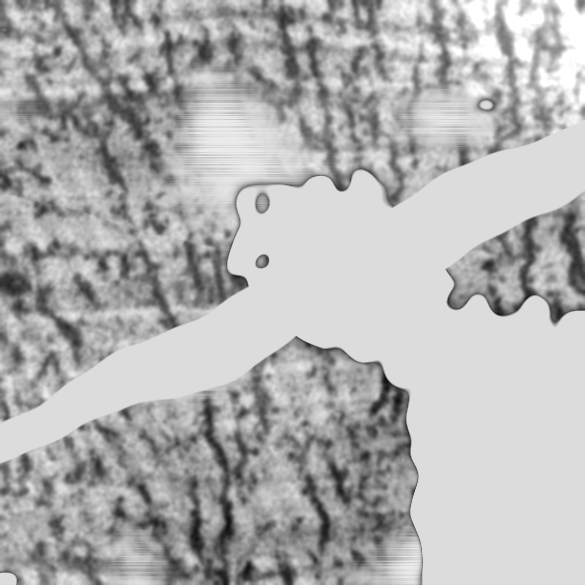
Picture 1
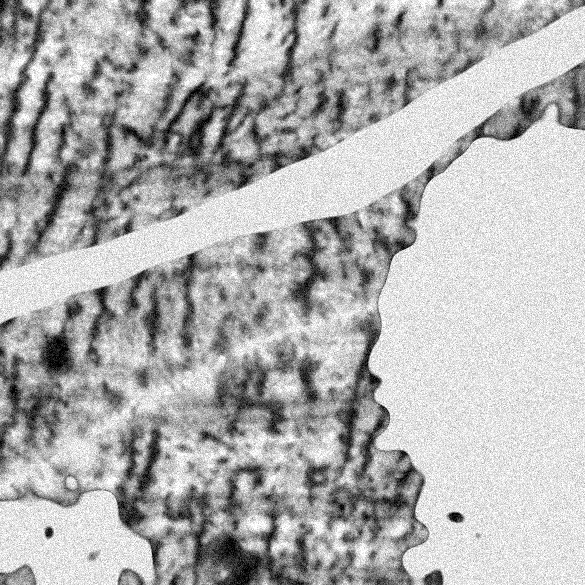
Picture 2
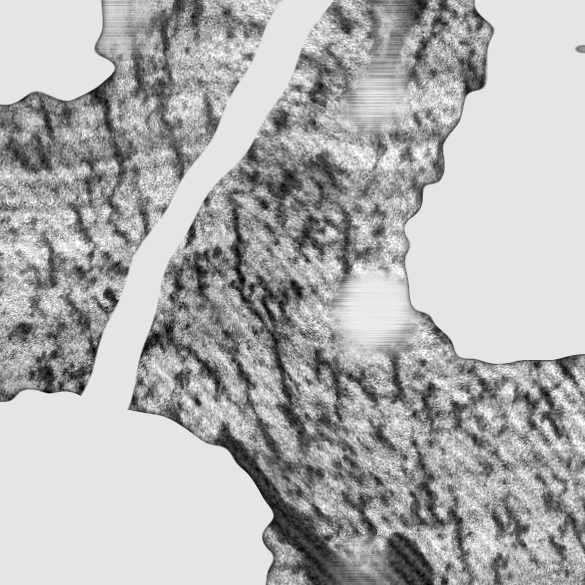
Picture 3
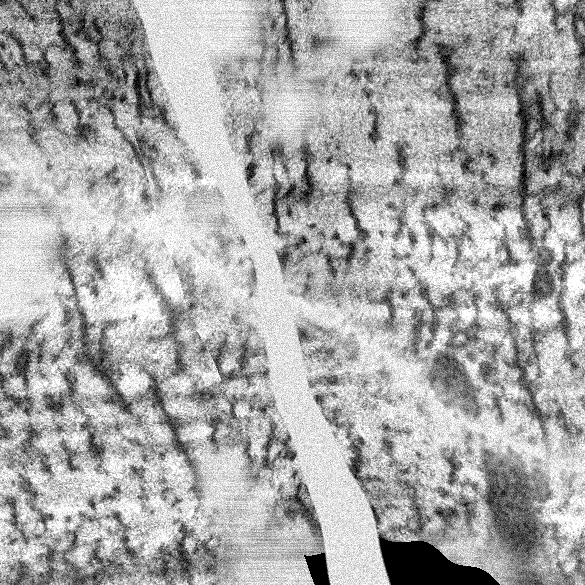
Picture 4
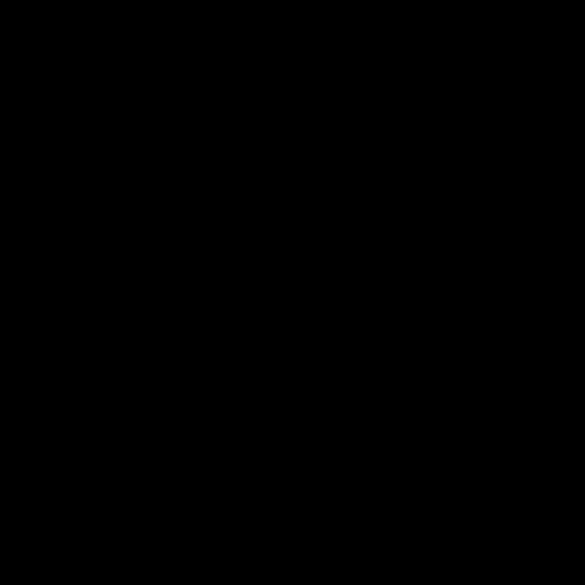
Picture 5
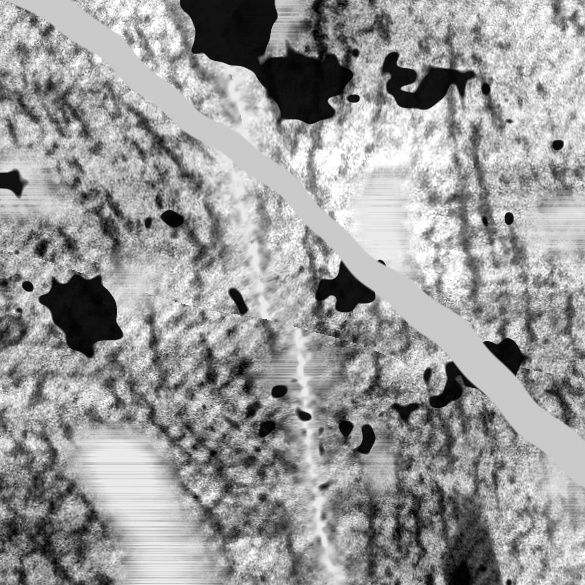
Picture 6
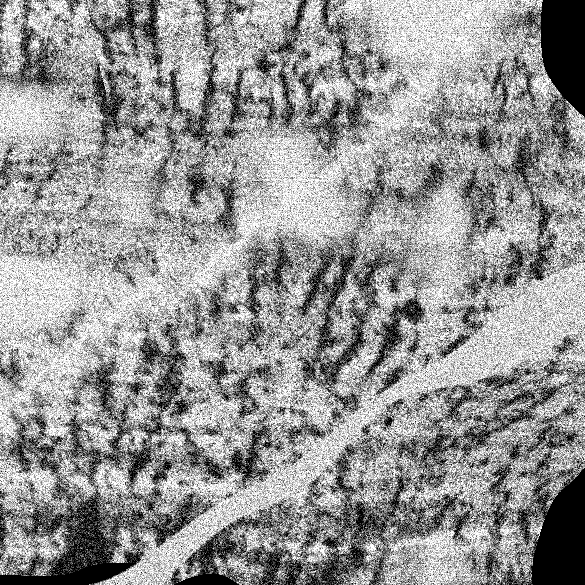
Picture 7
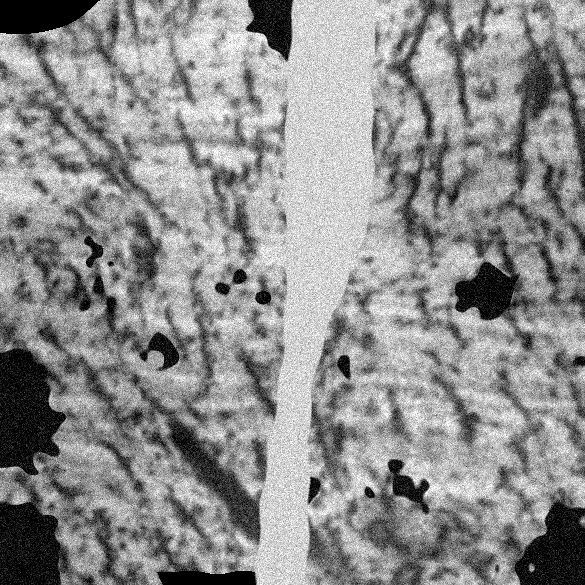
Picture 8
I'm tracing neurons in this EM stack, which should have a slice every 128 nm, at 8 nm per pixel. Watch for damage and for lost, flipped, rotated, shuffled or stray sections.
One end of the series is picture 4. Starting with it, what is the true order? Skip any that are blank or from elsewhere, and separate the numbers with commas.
4, 1, 6, 7, 8, 3, 2

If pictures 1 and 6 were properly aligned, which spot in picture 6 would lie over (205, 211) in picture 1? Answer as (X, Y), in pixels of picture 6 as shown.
(223, 272)

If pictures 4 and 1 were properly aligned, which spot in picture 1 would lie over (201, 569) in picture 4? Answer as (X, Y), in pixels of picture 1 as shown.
(219, 568)

